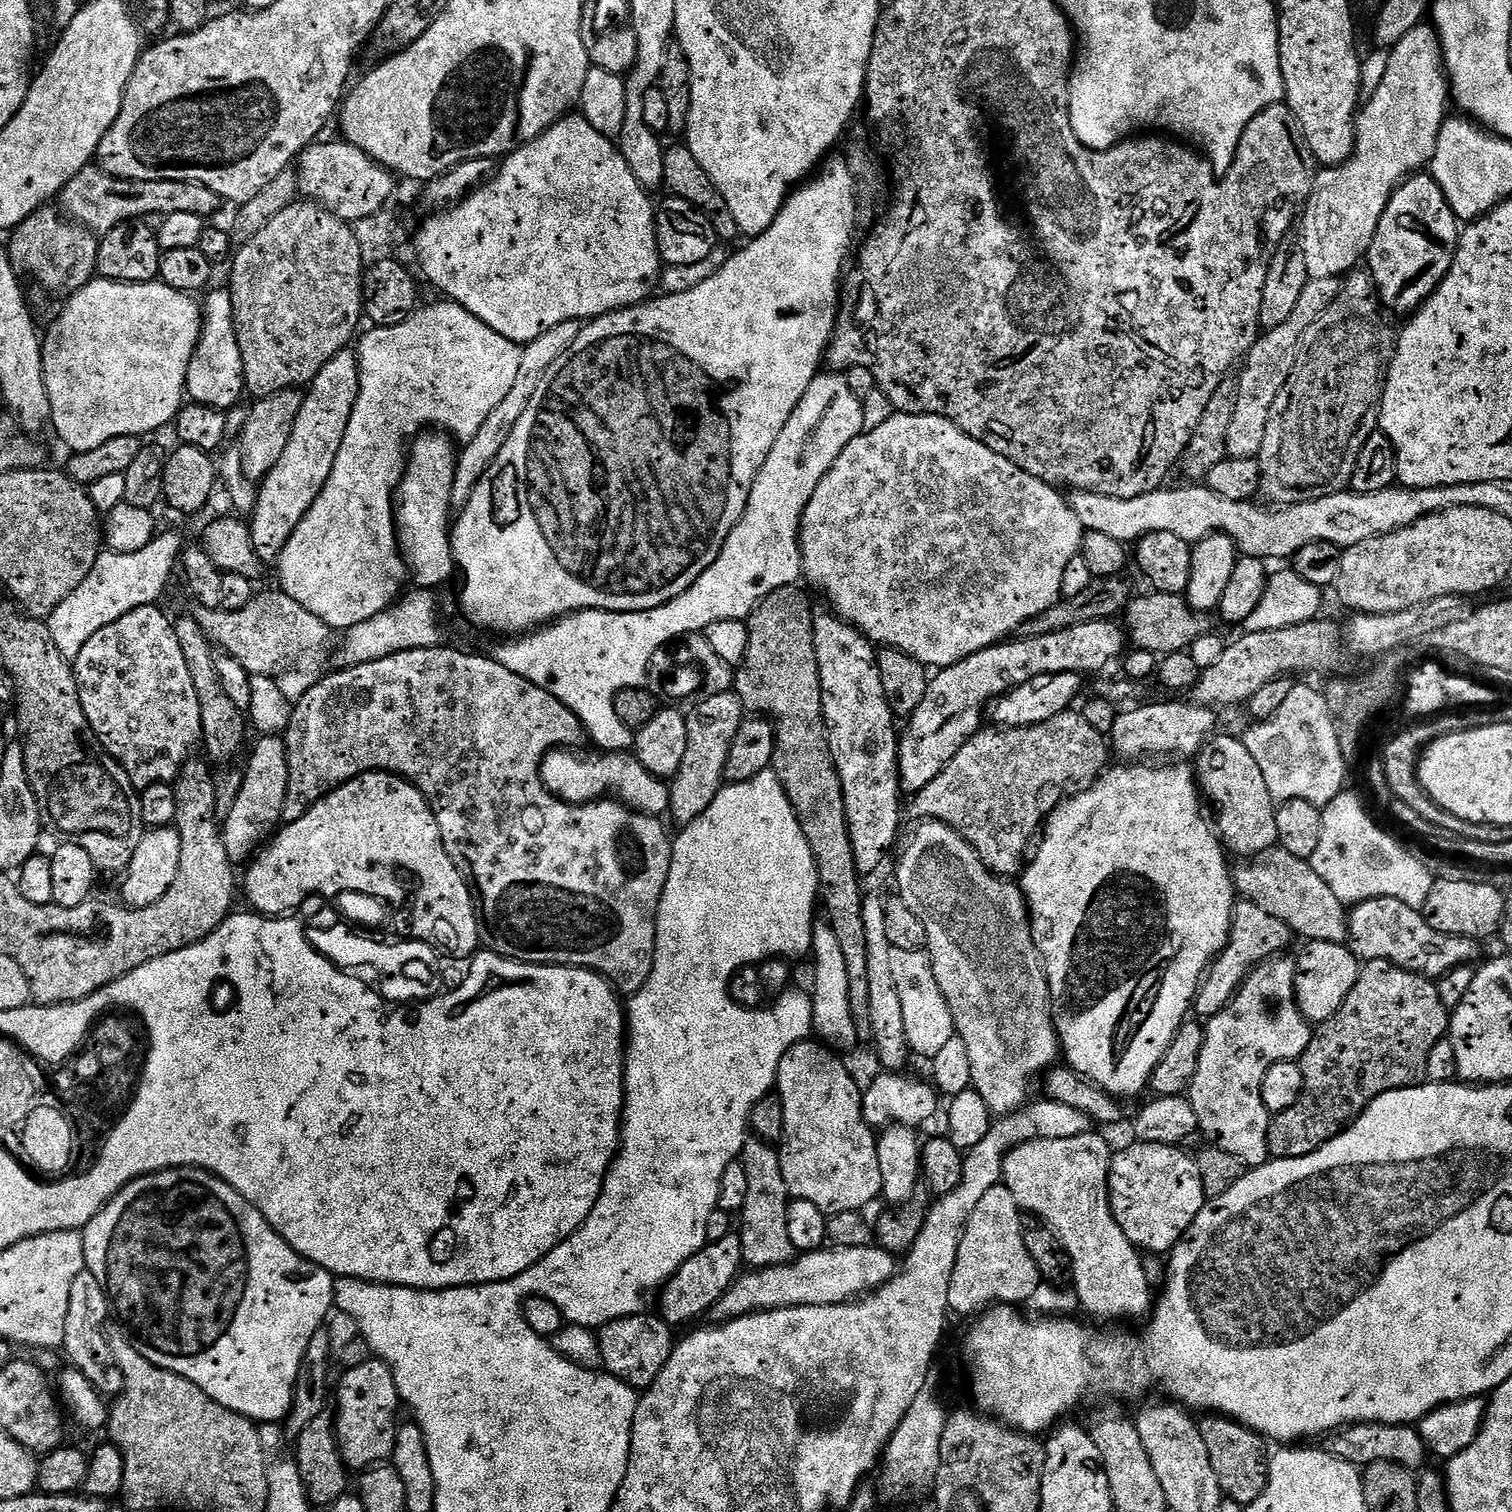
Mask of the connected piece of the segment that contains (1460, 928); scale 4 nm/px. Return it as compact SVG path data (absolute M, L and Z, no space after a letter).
M1433 879L1430 894L1426 894L1426 902L1422 909L1426 922L1434 930L1442 930L1442 934L1458 934L1466 938L1474 938L1481 942L1487 936L1496 936L1500 925L1504 923L1504 902L1506 896L1501 889L1486 886L1482 882L1466 880Z

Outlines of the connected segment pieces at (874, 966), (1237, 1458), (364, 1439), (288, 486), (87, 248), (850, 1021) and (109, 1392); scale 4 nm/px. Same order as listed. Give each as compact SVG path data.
M865 895L863 902L863 922L865 923L866 959L869 964L869 1009L872 1044L876 1046L876 1056L889 1072L900 1072L908 1064L910 1049L903 1025L902 1002L899 1001L897 986L891 973L890 946L886 933L886 918L883 899Z
M1208 1414L1203 1419L1199 1421L1202 1442L1206 1442L1206 1450L1210 1450L1210 1466L1214 1466L1221 1492L1227 1499L1245 1506L1258 1502L1268 1485L1270 1456L1264 1453L1265 1437L1227 1416Z
M373 1358L362 1362L362 1366L347 1369L343 1375L340 1385L334 1388L336 1437L342 1458L352 1470L367 1470L383 1465L394 1450L398 1427L396 1415L402 1409L394 1374L390 1374L382 1360Z
M352 350L334 354L334 358L318 370L318 378L307 385L302 410L298 410L298 418L294 418L294 431L290 433L286 451L278 466L274 466L259 485L256 505L250 513L254 550L258 550L258 558L262 558L266 566L279 561L286 542L290 542L290 534L298 530L298 522L306 518L310 506L314 506L318 494L322 494L330 470L334 470L334 458L338 458L342 438L346 438L346 426L350 426L350 414L354 414L359 389L360 366L357 353Z
M40 208L27 216L17 228L11 229L12 241L6 248L6 255L12 260L15 271L25 277L33 276L46 291L67 298L82 290L82 286L86 286L97 275L100 241L97 233L53 208Z
M827 922L812 925L811 963L816 966L812 998L812 1031L827 1047L837 1054L852 1052L856 1044L861 1043L858 1030L854 1026L854 1014L850 1014L848 975L842 949L838 947L838 938Z
M85 1270L74 1278L74 1286L70 1286L70 1310L66 1314L66 1338L63 1351L68 1352L71 1367L86 1376L97 1391L108 1398L115 1398L124 1391L122 1370L117 1367L112 1357L112 1349L108 1346L108 1336L104 1332L104 1323L110 1316L110 1301L104 1288L94 1278L94 1274Z

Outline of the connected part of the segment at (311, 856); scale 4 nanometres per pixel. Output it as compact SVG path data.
M365 774L363 776L356 776L348 781L347 784L341 784L333 792L328 793L324 799L316 803L316 807L310 809L306 814L302 814L302 818L298 818L292 824L284 824L282 830L277 831L274 838L269 839L266 846L261 847L255 859L247 865L247 868L249 867L248 873L242 876L242 896L243 899L245 896L252 903L250 908L253 913L279 914L280 908L292 909L292 904L296 904L296 900L303 898L309 890L316 892L316 888L324 888L324 892L333 892L336 887L343 886L344 872L348 872L348 864L368 864L370 862L381 864L395 870L405 868L410 875L416 876L417 882L420 883L420 889L416 892L416 919L414 919L414 923L412 924L415 933L427 937L427 941L437 945L441 952L454 954L454 958L466 958L468 955L477 951L481 921L478 919L478 912L474 907L474 893L469 888L468 883L462 878L462 874L454 866L454 862L450 862L450 854L444 852L442 834L436 831L436 819L428 808L428 799L420 792L415 791L412 785L405 782L401 776L391 774Z

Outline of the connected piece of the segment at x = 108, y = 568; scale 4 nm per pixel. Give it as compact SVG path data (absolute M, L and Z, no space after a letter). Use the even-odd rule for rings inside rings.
M161 531L142 550L133 553L116 553L109 550L101 551L100 557L94 562L94 570L66 598L59 606L53 608L52 613L46 617L50 630L50 638L54 638L54 646L58 646L62 658L75 662L78 654L82 654L82 646L102 630L102 626L110 626L118 622L130 610L142 607L143 604L156 604L159 596L163 594L172 571L177 571L180 553L185 547L183 540L176 532Z

